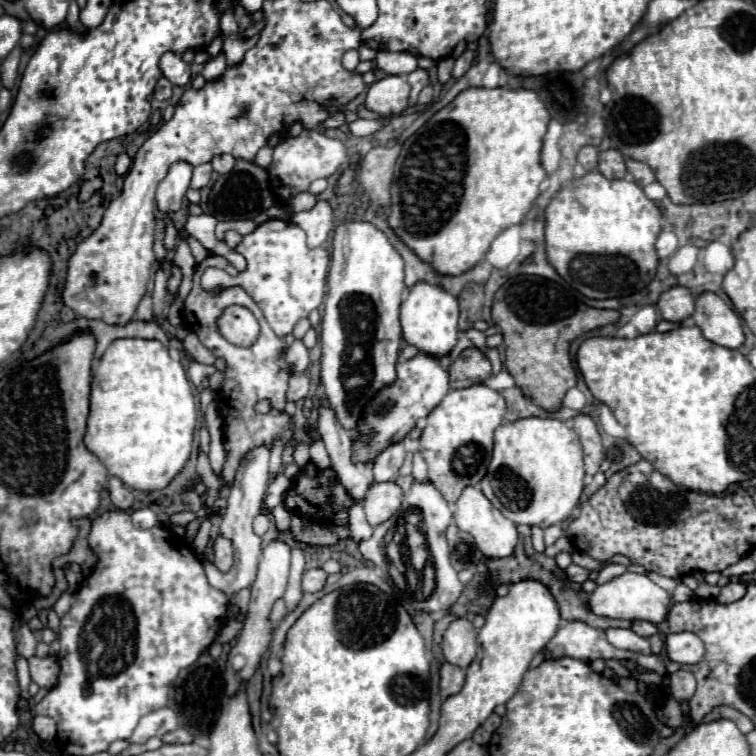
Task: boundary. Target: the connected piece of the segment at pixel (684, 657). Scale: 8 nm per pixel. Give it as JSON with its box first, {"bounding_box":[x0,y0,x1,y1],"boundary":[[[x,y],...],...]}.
{"bounding_box":[666,632,704,664],"boundary":[[[692,632],[668,634],[666,638],[666,654],[672,662],[680,664],[696,664],[704,658],[704,644]]]}

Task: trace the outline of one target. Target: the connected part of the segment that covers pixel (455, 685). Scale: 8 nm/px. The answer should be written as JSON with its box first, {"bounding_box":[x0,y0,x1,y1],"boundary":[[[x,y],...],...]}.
{"bounding_box":[440,662,466,698],"boundary":[[[444,662],[440,668],[440,696],[448,698],[452,694],[458,694],[464,686],[464,680],[466,680],[466,672],[462,668]]]}

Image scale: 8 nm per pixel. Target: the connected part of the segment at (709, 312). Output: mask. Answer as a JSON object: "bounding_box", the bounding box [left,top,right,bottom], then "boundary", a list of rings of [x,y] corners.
{"bounding_box":[692,294,744,350],"boundary":[[[700,294],[692,318],[696,326],[702,330],[704,338],[708,338],[710,342],[730,350],[738,350],[744,344],[740,316],[716,294]]]}

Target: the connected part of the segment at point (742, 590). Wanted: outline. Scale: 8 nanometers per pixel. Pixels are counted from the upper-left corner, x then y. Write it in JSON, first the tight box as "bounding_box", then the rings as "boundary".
{"bounding_box":[718,582,746,604],"boundary":[[[730,582],[722,588],[722,592],[718,596],[718,602],[720,604],[730,604],[730,602],[740,600],[744,594],[746,594],[746,584],[744,582]]]}

